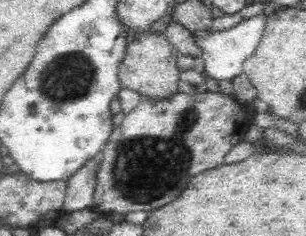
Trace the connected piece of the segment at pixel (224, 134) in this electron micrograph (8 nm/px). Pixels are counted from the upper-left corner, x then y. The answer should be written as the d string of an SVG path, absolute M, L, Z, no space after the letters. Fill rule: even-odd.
M220 91L176 93L162 100L141 95L140 102L115 126L111 138L100 152L98 166L94 170L93 200L88 207L104 216L128 214L136 210L151 213L166 206L180 196L193 176L224 164L224 156L230 148L244 140L250 125L245 105Z

